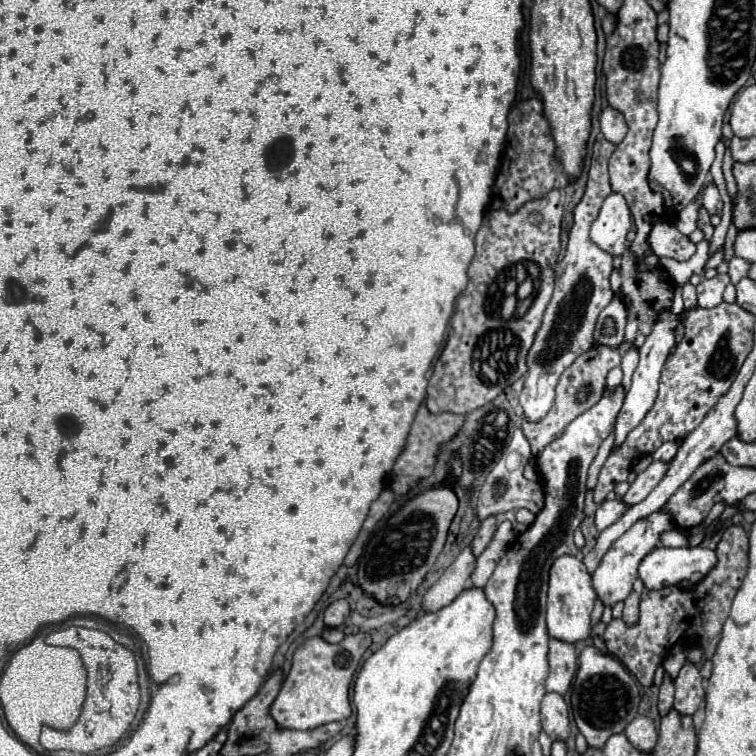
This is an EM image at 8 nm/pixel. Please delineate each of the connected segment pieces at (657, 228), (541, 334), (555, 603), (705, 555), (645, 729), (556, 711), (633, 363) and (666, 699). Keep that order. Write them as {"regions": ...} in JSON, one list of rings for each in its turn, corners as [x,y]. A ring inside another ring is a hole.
{"regions":[[[[657,222],[653,224],[647,236],[647,256],[667,256],[675,260],[689,260],[695,252],[695,244],[683,236],[673,222]]],[[[597,140],[593,144],[587,186],[585,186],[581,202],[575,206],[575,212],[573,212],[573,226],[569,230],[567,252],[565,252],[563,260],[555,266],[555,278],[557,278],[555,292],[545,310],[543,324],[541,324],[539,332],[535,334],[531,352],[527,354],[529,372],[525,376],[525,386],[521,390],[519,402],[525,410],[527,420],[533,420],[533,422],[541,420],[553,406],[555,386],[557,386],[563,370],[567,366],[571,366],[579,354],[583,354],[585,350],[589,350],[593,346],[595,320],[599,318],[599,312],[613,298],[613,290],[609,284],[609,276],[613,272],[613,256],[609,252],[603,252],[589,238],[589,226],[595,220],[603,200],[611,194],[607,162],[609,162],[613,150],[615,150],[615,146],[607,140]]],[[[563,554],[559,556],[551,570],[549,570],[549,596],[547,596],[547,628],[549,636],[565,642],[579,642],[589,638],[591,634],[591,610],[597,594],[591,588],[591,576],[585,568],[585,564],[573,556],[573,554]]],[[[659,546],[649,552],[639,564],[639,578],[649,590],[661,590],[665,586],[689,580],[697,584],[717,562],[717,556],[709,548],[665,548]]],[[[637,716],[627,728],[625,728],[625,734],[629,738],[629,742],[643,750],[643,752],[651,752],[655,742],[657,742],[657,730],[655,730],[655,724],[651,718],[647,716]]],[[[549,692],[541,704],[541,724],[551,740],[567,740],[569,736],[569,716],[563,696]]],[[[635,346],[623,356],[623,362],[621,362],[621,368],[623,368],[623,380],[621,380],[621,386],[623,390],[627,392],[627,388],[631,388],[631,376],[637,368],[637,362],[639,362],[639,352],[635,350]]],[[[665,674],[663,686],[659,690],[659,714],[667,716],[667,712],[673,708],[673,682],[671,678]]]]}

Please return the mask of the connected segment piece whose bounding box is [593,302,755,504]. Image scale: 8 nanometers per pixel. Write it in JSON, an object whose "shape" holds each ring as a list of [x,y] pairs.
{"shape":[[[721,302],[719,306],[709,310],[697,308],[687,314],[685,336],[665,362],[653,408],[647,412],[641,424],[627,434],[627,440],[619,448],[613,448],[611,456],[599,472],[599,480],[593,490],[597,504],[605,500],[605,496],[615,488],[617,482],[627,480],[631,470],[631,452],[639,456],[653,454],[663,442],[683,440],[701,424],[701,420],[717,404],[717,400],[727,394],[753,348],[753,322],[755,316],[751,312],[743,310],[739,304],[727,302]]]}

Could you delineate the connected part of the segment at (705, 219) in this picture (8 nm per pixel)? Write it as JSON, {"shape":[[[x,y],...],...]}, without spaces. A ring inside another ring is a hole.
{"shape":[[[699,208],[697,228],[705,234],[705,240],[711,240],[711,236],[713,236],[713,226],[711,226],[711,222],[709,222],[709,212],[707,212],[705,208]]]}

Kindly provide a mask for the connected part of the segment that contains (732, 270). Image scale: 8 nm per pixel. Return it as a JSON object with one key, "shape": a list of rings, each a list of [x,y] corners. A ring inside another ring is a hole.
{"shape":[[[733,256],[731,260],[729,260],[729,278],[731,278],[731,282],[733,284],[737,284],[741,278],[745,278],[747,276],[747,272],[749,272],[749,262],[747,260],[743,260],[743,258],[739,258],[739,256]]]}

